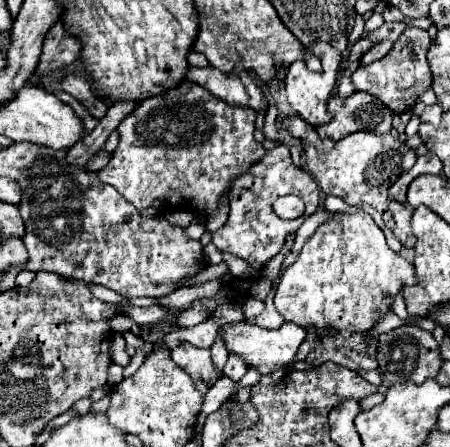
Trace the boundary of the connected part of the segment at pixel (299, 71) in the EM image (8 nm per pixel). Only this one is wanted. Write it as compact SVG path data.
M312 43L312 45L306 45L306 51L320 57L322 61L322 71L316 73L316 71L310 71L306 67L304 61L294 61L290 67L288 67L288 73L286 73L286 79L284 79L284 89L286 89L286 95L288 95L288 103L292 105L292 109L310 125L324 125L330 121L330 113L326 111L326 101L328 97L332 95L332 89L336 87L336 81L338 81L338 73L340 73L340 65L342 65L342 51L338 51L334 45L330 43Z

